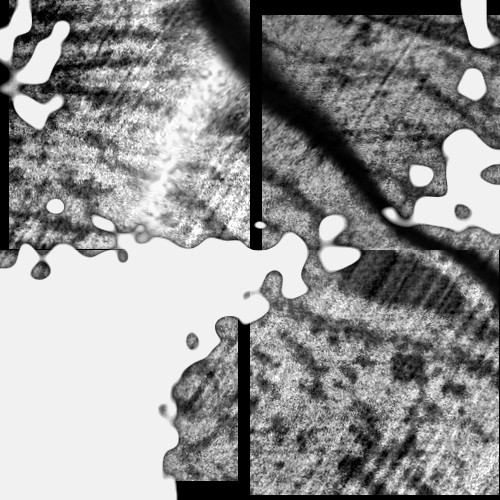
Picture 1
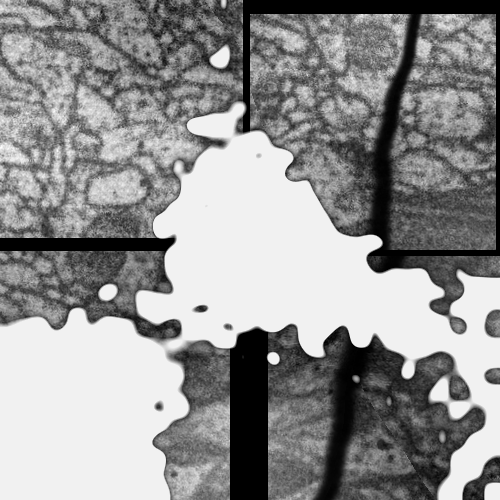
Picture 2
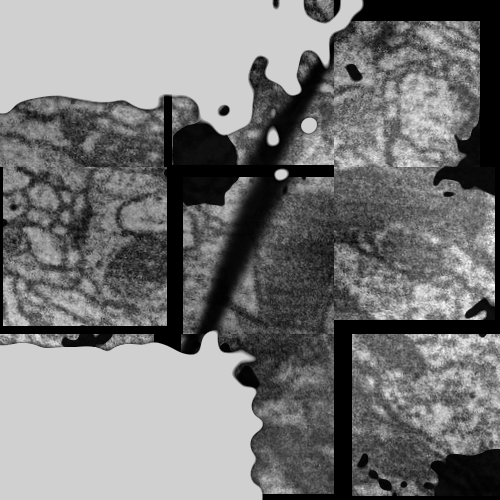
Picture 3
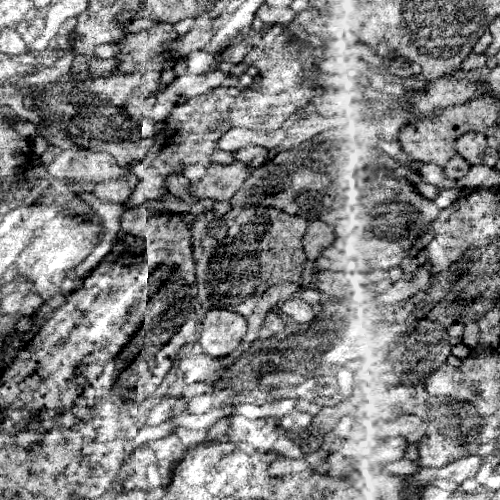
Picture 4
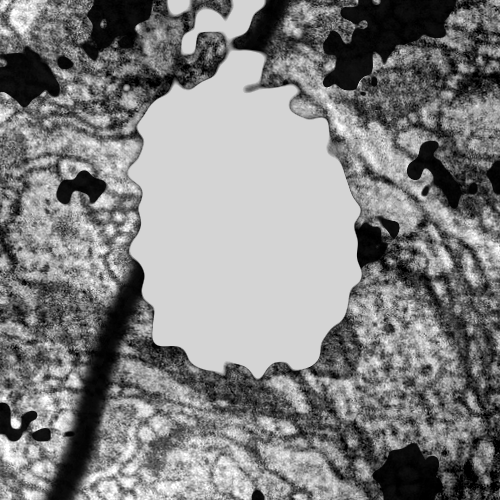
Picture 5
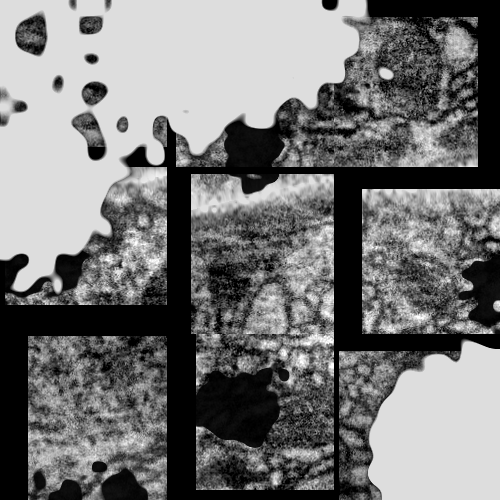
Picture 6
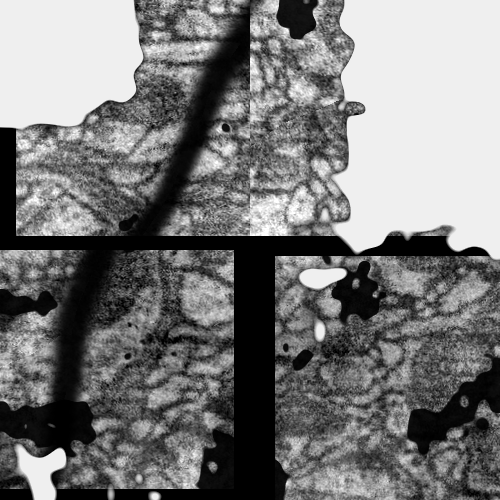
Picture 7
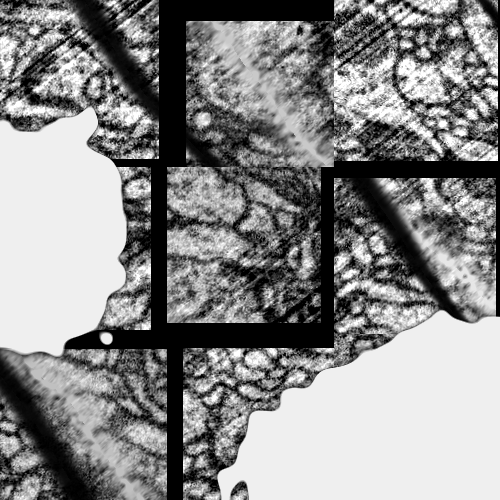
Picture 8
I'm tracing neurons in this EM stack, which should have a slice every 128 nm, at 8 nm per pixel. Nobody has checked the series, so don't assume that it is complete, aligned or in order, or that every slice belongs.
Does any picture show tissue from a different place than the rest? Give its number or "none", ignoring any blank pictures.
1

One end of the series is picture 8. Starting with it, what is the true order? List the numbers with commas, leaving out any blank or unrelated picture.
8, 5, 4, 7, 6, 3, 2

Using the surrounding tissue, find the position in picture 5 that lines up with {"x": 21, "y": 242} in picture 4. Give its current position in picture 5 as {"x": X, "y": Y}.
{"x": 451, "y": 220}

